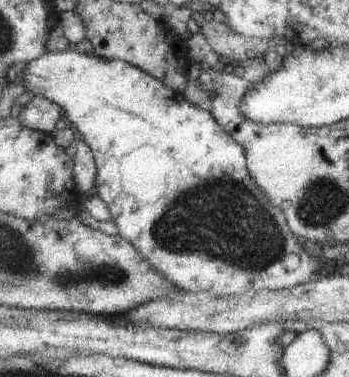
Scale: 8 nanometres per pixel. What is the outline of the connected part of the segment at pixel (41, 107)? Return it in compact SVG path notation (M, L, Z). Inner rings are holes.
M35 96L21 109L18 118L23 125L50 134L61 117L61 111L61 107L50 99Z

